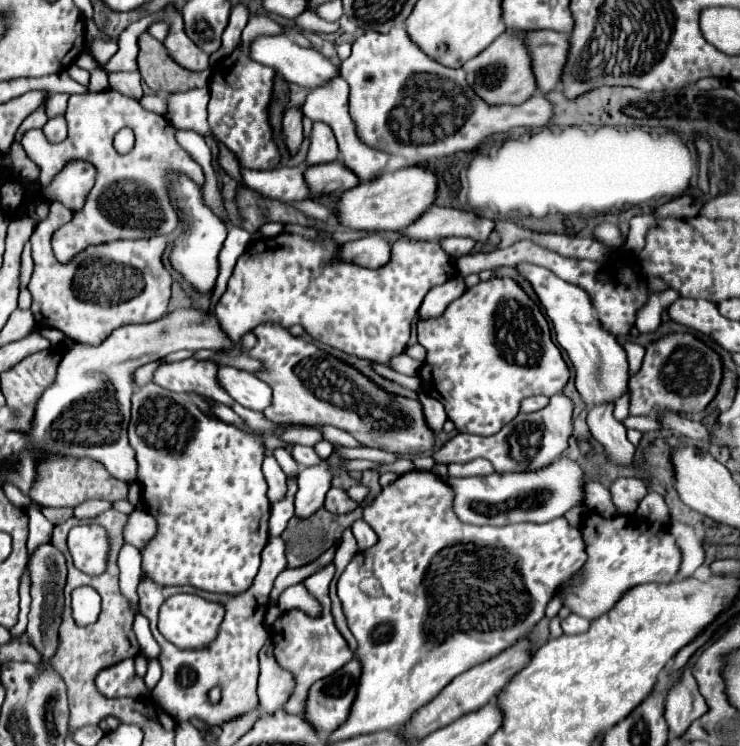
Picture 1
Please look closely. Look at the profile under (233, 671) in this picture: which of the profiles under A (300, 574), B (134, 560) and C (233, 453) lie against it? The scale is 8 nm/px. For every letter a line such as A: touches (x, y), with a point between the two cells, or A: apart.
A: touches (273, 584)
B: touches (138, 595)
C: touches (208, 590)

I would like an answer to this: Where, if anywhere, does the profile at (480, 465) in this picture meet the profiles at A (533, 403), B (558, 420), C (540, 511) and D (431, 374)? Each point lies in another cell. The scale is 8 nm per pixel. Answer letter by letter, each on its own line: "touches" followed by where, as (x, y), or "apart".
A: apart
B: touches (475, 459)
C: touches (472, 475)
D: apart

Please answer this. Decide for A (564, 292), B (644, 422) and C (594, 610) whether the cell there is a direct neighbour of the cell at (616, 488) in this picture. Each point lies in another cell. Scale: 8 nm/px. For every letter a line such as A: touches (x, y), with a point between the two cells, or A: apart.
A: apart
B: apart
C: touches (626, 513)

